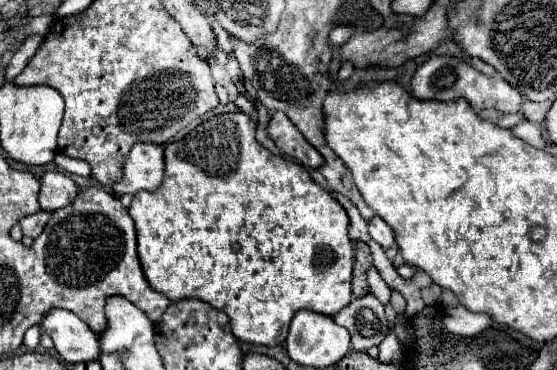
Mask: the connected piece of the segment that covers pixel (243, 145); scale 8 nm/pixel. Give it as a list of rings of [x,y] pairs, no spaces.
[[[230,112],[222,116],[214,116],[202,124],[198,124],[192,132],[188,132],[182,140],[170,142],[164,148],[166,156],[166,170],[164,170],[164,182],[156,192],[138,192],[132,198],[130,204],[130,216],[136,222],[136,234],[138,234],[138,256],[144,270],[144,276],[148,284],[162,292],[170,300],[182,300],[182,298],[198,298],[208,302],[210,306],[218,310],[228,310],[230,322],[234,322],[234,336],[242,342],[254,342],[264,346],[278,346],[286,340],[288,326],[294,318],[294,314],[302,308],[334,316],[352,300],[352,270],[354,270],[354,242],[348,236],[350,220],[346,210],[338,204],[338,200],[324,188],[320,188],[312,176],[294,160],[286,160],[284,156],[276,156],[270,150],[266,150],[256,140],[256,122],[244,114],[244,112]]]

